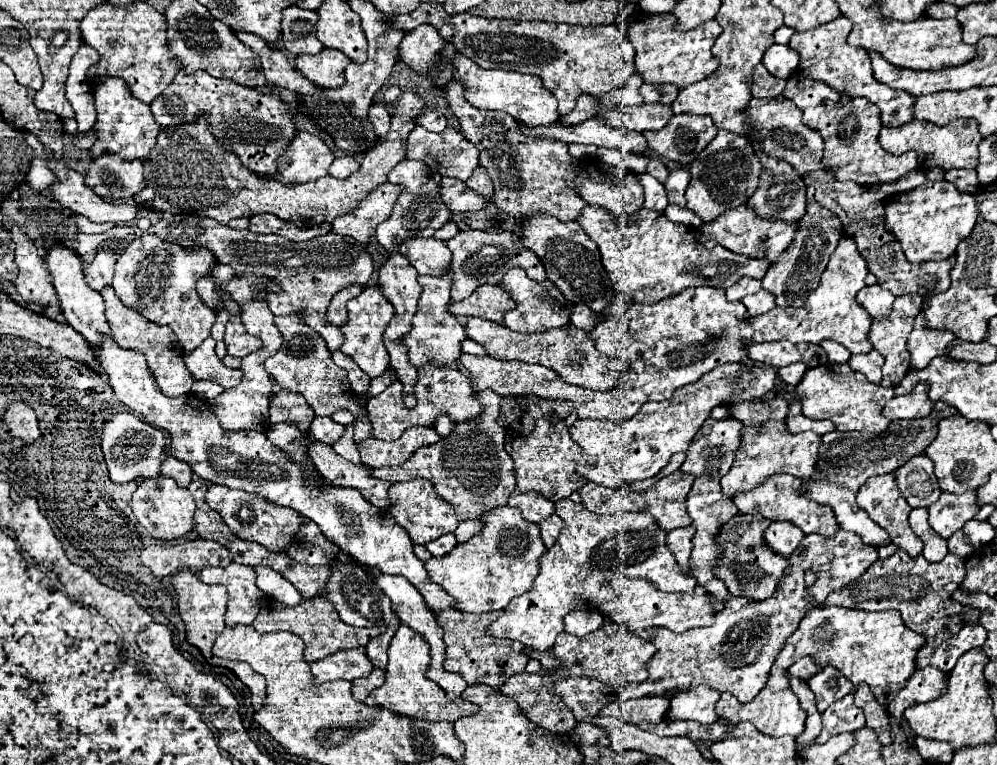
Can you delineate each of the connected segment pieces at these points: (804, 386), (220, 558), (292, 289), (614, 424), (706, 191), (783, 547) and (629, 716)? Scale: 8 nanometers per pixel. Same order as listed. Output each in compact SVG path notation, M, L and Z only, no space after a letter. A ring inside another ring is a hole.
M827 363L817 369L807 369L795 387L795 399L801 401L805 417L829 419L835 427L841 427L841 431L859 431L861 427L879 427L879 431L885 431L889 421L883 417L883 407L891 397L891 387L867 381L867 377L853 371L847 363Z
M181 539L177 543L157 543L141 553L143 565L147 565L153 575L171 577L179 569L191 569L197 573L203 567L227 567L231 563L231 553L207 539Z
M167 215L159 223L155 223L151 231L161 239L183 247L195 247L195 245L207 247L209 251L213 251L219 263L231 265L237 277L243 273L255 273L257 277L265 277L275 285L279 285L279 291L275 293L257 287L255 299L265 299L273 315L299 313L301 321L311 329L315 329L325 339L333 363L347 371L353 391L357 395L367 395L371 377L367 377L367 373L363 373L357 367L357 363L351 361L351 357L345 357L345 353L341 351L345 337L341 329L331 325L325 317L327 305L339 289L347 285L365 287L369 277L373 275L373 259L367 251L367 245L353 241L353 237L343 237L337 233L327 233L311 241L295 243L279 235L261 235L251 233L251 229L233 229L229 225L221 225L213 217L195 217L195 215Z
M725 363L715 367L711 373L703 375L699 381L677 389L671 401L647 403L629 421L589 421L577 419L571 425L571 437L579 443L583 451L595 461L589 465L579 465L575 471L587 481L595 481L603 487L623 487L633 481L643 481L655 477L671 459L671 455L687 451L693 435L711 415L711 409L725 403L739 403L763 397L773 389L777 371L761 365L741 365Z
M719 129L711 145L707 145L707 149L703 149L703 153L689 165L691 185L685 193L685 207L697 213L697 217L701 217L703 221L713 221L717 215L745 203L755 193L761 171L761 161L755 155L753 145L747 141L747 137L739 137L737 133L727 133Z
M775 521L765 531L765 543L783 557L789 557L801 543L805 533L789 521Z
M647 695L641 699L613 701L601 709L601 715L613 715L613 717L619 717L627 723L637 725L643 719L661 721L661 717L663 717L663 713L667 713L667 709L669 709L669 699Z

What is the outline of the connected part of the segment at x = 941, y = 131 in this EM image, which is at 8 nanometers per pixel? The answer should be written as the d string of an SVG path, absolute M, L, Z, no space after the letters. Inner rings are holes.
M959 119L949 125L931 125L929 121L909 121L907 125L899 127L881 127L879 143L885 151L893 155L903 155L905 151L915 151L919 155L919 167L931 169L975 169L977 165L977 145L981 141L979 125L975 125L975 119Z

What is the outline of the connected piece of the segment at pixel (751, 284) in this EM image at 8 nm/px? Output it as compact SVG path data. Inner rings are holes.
M741 277L737 283L733 283L733 285L727 289L727 299L729 299L729 301L741 301L743 297L757 293L759 289L761 289L761 281L751 279L751 277Z

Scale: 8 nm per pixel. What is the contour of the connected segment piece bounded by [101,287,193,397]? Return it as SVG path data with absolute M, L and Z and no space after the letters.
M113 287L101 289L101 295L105 299L105 317L111 325L111 337L117 341L117 345L145 353L147 365L149 365L151 373L155 375L159 389L165 395L177 397L177 395L187 393L193 385L193 377L183 363L183 351L179 349L179 339L175 337L175 333L171 333L171 327L169 325L161 325L161 327L153 325L153 321L147 321L147 317L143 317L135 309L125 307L123 301L117 301L119 297L115 297Z

